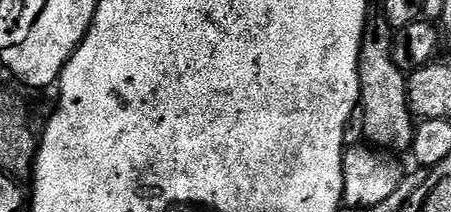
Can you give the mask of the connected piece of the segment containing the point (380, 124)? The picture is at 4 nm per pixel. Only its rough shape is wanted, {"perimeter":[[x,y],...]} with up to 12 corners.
{"perimeter":[[369,18],[360,46],[363,138],[407,152],[417,120],[394,28]]}

